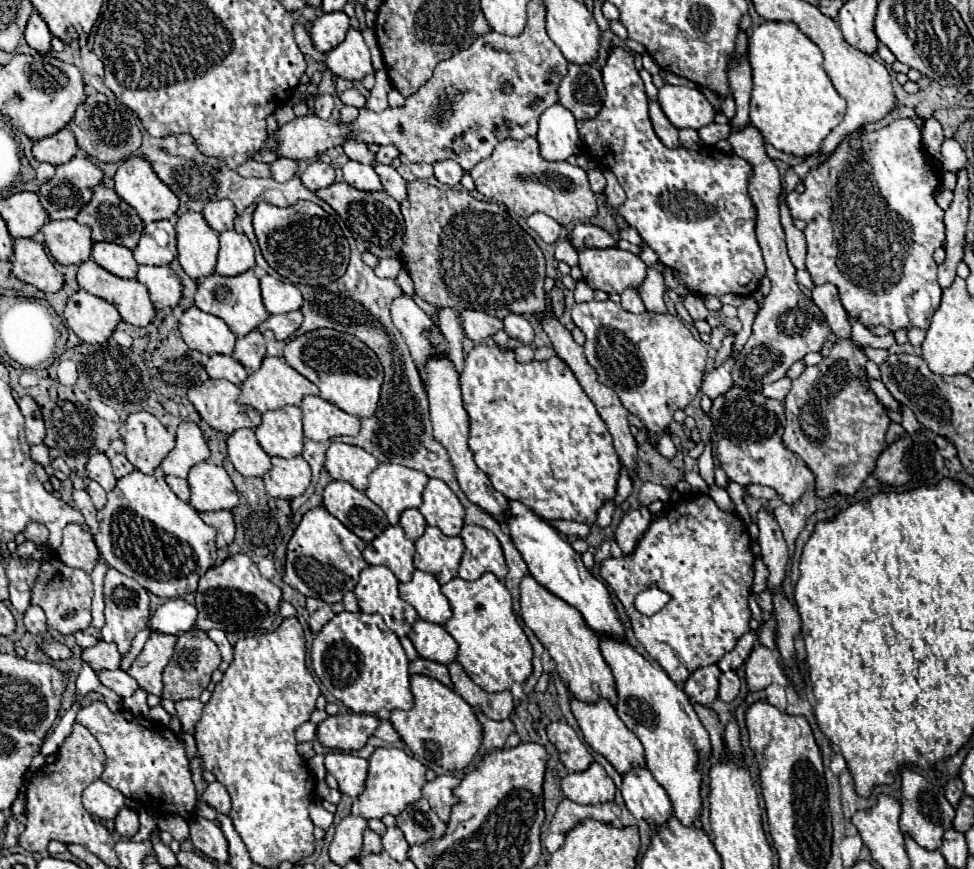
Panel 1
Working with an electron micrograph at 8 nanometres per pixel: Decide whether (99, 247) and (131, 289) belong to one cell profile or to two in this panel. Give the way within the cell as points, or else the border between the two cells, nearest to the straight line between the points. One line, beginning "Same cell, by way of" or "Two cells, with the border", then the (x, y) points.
Two cells, with the border (91, 257), (96, 264), (102, 266), (104, 270), (108, 270), (110, 274), (120, 278), (135, 279)

